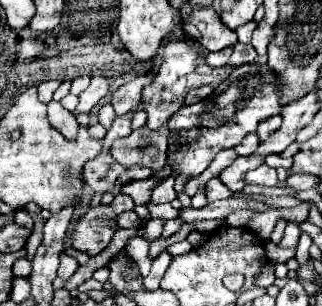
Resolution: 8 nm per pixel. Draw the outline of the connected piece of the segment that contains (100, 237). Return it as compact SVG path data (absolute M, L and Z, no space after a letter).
M121 193L115 195L107 205L99 203L95 207L87 207L85 215L77 221L75 231L71 233L71 247L85 251L89 257L101 253L117 229L115 217L133 207L135 203L132 198Z

